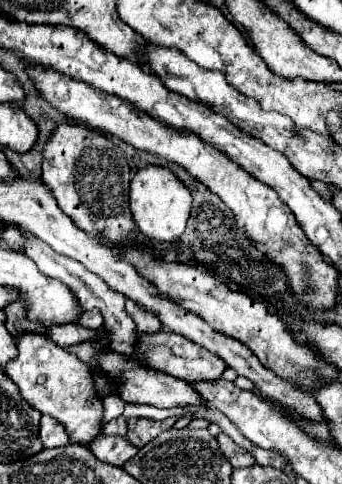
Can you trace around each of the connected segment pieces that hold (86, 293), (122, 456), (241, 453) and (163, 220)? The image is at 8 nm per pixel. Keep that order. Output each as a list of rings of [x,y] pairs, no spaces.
[[[29,234],[29,244],[25,248],[25,254],[37,264],[37,268],[45,274],[45,276],[51,276],[51,278],[57,278],[57,280],[63,280],[65,286],[71,288],[71,292],[75,294],[79,306],[83,310],[91,310],[91,308],[97,308],[101,314],[103,314],[103,320],[105,320],[105,328],[111,332],[111,338],[113,338],[113,348],[119,352],[119,354],[129,354],[131,352],[131,338],[135,338],[137,334],[137,328],[135,328],[135,322],[129,318],[127,310],[125,310],[125,296],[111,290],[109,286],[105,286],[105,282],[102,278],[99,278],[96,274],[91,274],[89,270],[85,270],[79,262],[67,258],[67,256],[61,256],[57,254],[55,250],[51,250],[45,242],[37,240],[33,234]]]
[[[97,434],[97,438],[93,438],[87,448],[101,460],[113,466],[123,466],[129,458],[135,456],[137,448],[131,446],[127,442],[127,438],[119,438],[119,436],[105,436],[105,434]]]
[[[219,434],[217,436],[217,442],[221,446],[221,452],[225,454],[225,458],[231,462],[233,468],[239,468],[239,466],[251,466],[255,464],[253,456],[249,452],[245,452],[243,448],[239,448],[235,442],[231,442],[231,438],[227,434]]]
[[[147,166],[141,168],[131,180],[129,206],[133,220],[145,238],[151,238],[153,242],[161,242],[161,244],[173,244],[185,232],[185,224],[191,208],[191,194],[171,170],[159,166]]]

